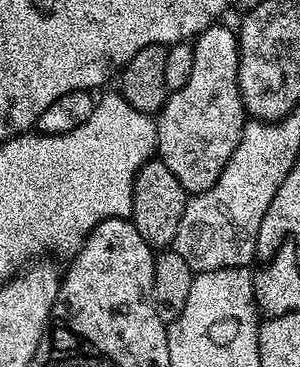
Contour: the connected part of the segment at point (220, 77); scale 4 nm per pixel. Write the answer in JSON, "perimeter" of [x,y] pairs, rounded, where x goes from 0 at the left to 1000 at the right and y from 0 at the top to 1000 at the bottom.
{"perimeter":[[[727,60],[683,79],[667,98],[640,112],[650,172],[637,180],[637,213],[610,245],[573,253],[520,319],[523,411],[520,422],[597,485],[620,526],[653,529],[687,523],[743,474],[743,452],[783,420],[783,398],[817,351],[823,308],[817,281],[803,275],[797,245],[797,136],[790,134],[790,87],[747,76],[747,63]]]}

